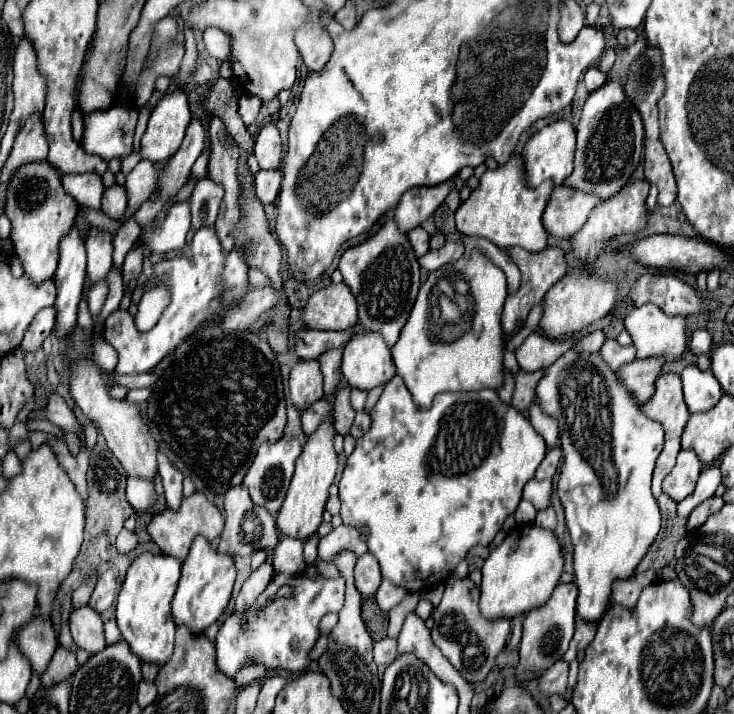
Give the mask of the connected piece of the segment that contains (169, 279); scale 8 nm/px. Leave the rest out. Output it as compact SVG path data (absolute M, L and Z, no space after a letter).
M203 226L199 234L193 236L191 244L191 256L178 256L167 259L155 265L155 280L169 286L171 292L171 304L161 314L157 326L149 332L139 330L127 330L127 320L107 320L103 336L105 340L117 350L119 362L117 372L119 374L141 374L155 368L169 350L175 350L201 322L207 322L213 314L231 308L241 294L245 294L245 282L247 282L247 264L243 262L241 254L233 250L229 256L223 254L219 238L215 234L215 228Z

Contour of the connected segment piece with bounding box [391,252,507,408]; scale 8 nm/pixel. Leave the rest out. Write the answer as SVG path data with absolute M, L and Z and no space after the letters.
M473 252L469 260L459 260L455 264L465 278L469 278L471 296L475 300L473 326L453 342L439 342L431 334L431 310L429 294L437 284L435 274L429 274L427 282L421 286L407 326L401 330L401 336L393 350L393 362L397 374L403 378L405 386L413 396L413 402L419 408L429 408L433 398L439 392L461 392L461 390L481 390L481 388L501 388L503 386L503 354L505 340L501 328L501 310L507 298L507 278L505 272L489 262L481 252Z

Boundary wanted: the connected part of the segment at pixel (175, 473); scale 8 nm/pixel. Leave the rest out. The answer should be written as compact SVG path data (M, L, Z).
M159 454L159 474L165 488L167 508L179 510L183 500L183 474L167 460L165 454Z

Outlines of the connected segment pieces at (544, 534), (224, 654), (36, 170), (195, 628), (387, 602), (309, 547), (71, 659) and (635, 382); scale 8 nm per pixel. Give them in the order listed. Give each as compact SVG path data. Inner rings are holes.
M519 526L507 534L507 538L491 550L483 564L483 584L481 584L481 614L485 618L515 618L527 614L529 610L543 606L555 586L559 584L563 572L563 554L559 540L553 532L541 530L537 526Z
M275 574L265 588L265 592L257 598L253 610L245 616L229 616L223 626L219 628L215 648L217 648L217 666L219 670L233 678L237 674L239 666L247 658L265 664L267 668L285 668L289 672L303 672L309 664L309 650L319 638L319 622L329 612L339 612L343 606L343 594L345 594L345 580L313 580L303 574L285 576ZM281 586L291 586L293 596L279 596Z
M49 162L25 164L21 172L13 176L13 182L9 184L5 214L13 224L11 242L15 254L23 262L23 270L35 286L53 278L59 264L59 242L69 232L69 228L73 228L77 212L77 200L63 190L61 176Z
M197 536L193 540L193 546L189 550L189 556L183 562L181 570L181 580L175 590L173 602L171 602L171 612L173 612L173 622L177 626L187 626L193 634L205 632L207 626L219 620L219 616L225 612L231 592L235 584L235 564L233 558L227 554L219 554L217 550L211 548L211 544Z
M383 580L383 584L379 586L379 590L377 590L377 594L375 594L375 600L377 600L377 604L385 610L385 612L389 612L393 606L397 606L405 596L407 596L409 592L403 588L399 588L399 586L395 586L395 584L391 584L389 580Z
M313 536L313 538L305 540L305 544L303 544L305 546L303 558L305 558L307 564L313 564L317 560L317 542L319 542L319 536Z
M59 646L47 666L47 670L43 672L43 686L51 688L53 684L59 684L63 680L67 680L69 672L77 670L77 660L75 660L75 652Z
M633 360L617 370L617 378L639 400L639 404L645 404L653 396L655 380L661 370L661 360Z

